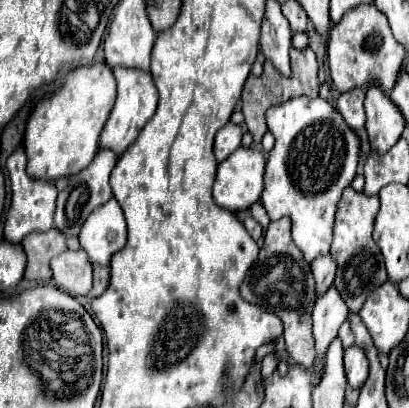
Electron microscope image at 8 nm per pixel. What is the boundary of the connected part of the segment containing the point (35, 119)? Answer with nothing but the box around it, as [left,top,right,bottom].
[25,64,117,180]

